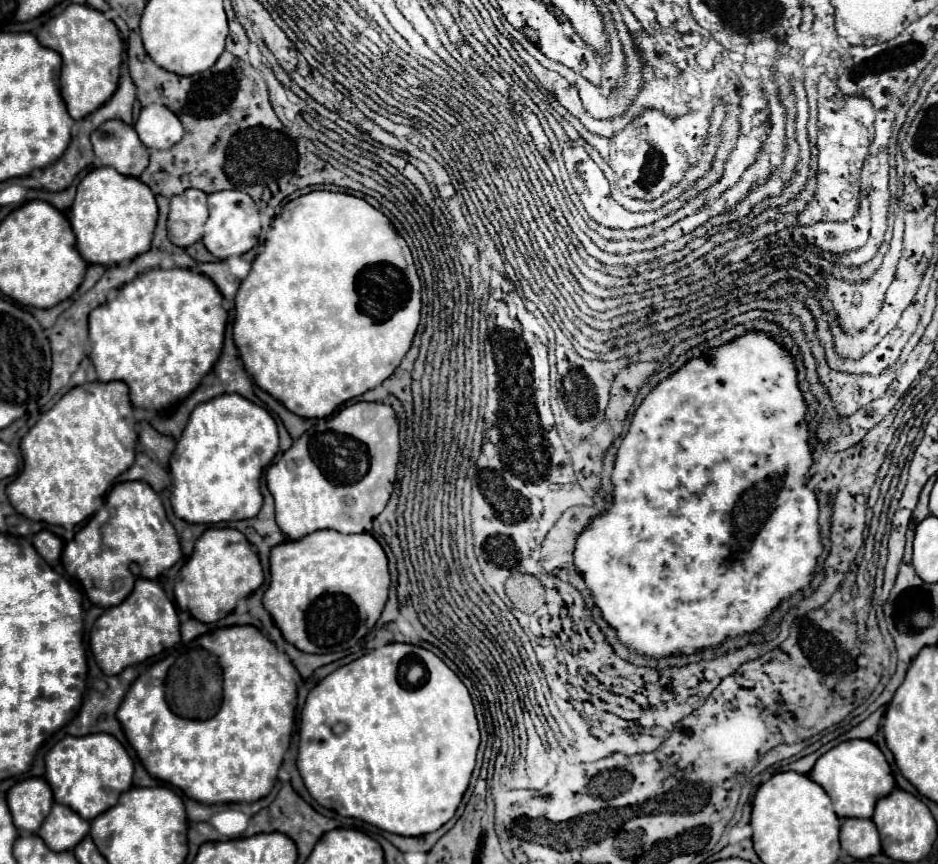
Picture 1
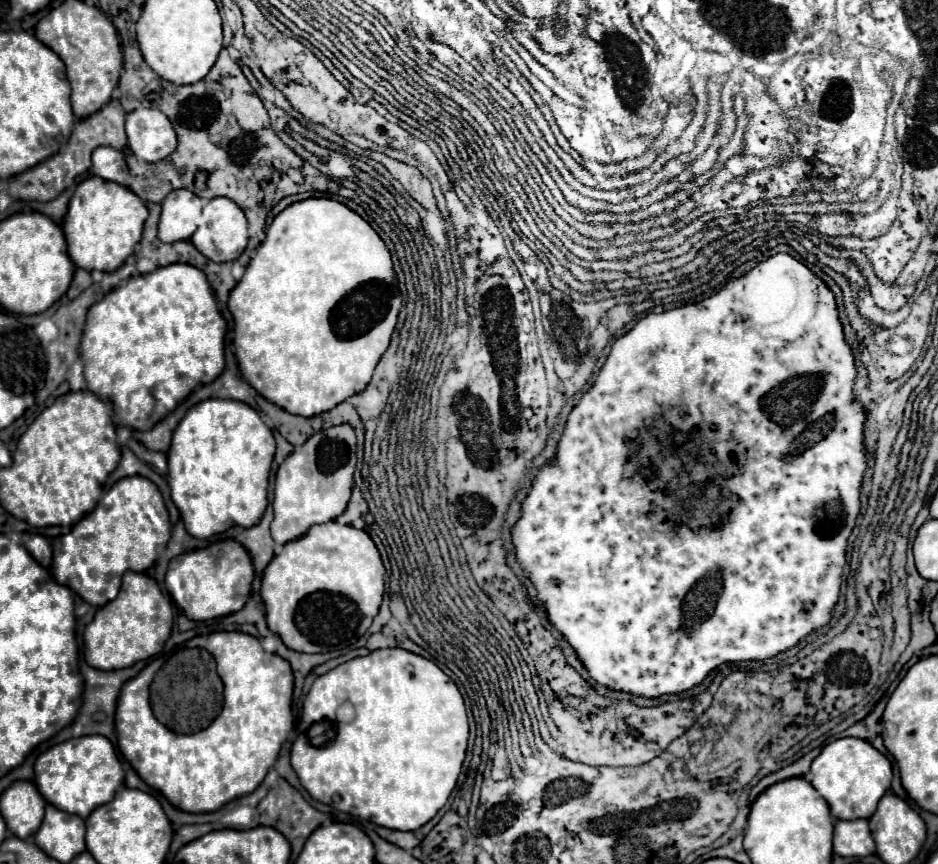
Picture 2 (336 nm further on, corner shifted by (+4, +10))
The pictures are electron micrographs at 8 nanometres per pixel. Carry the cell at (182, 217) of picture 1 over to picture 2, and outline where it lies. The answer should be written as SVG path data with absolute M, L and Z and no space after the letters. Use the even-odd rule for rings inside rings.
M176 189L162 201L162 215L158 225L158 237L164 243L186 241L198 229L198 219L202 213L204 201L188 191Z

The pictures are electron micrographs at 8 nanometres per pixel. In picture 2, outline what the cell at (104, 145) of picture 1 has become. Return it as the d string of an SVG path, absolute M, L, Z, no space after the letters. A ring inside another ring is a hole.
M100 147L100 149L93 151L91 160L91 173L106 179L106 181L126 185L126 181L128 181L128 165L126 165L124 153L120 149Z

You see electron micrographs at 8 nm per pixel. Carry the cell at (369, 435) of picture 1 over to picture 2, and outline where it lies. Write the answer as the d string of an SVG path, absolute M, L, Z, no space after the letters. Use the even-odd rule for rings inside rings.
M332 425L296 447L276 473L274 521L270 525L274 541L284 545L302 537L316 523L328 523L340 517L352 497L356 463L356 433L352 425Z

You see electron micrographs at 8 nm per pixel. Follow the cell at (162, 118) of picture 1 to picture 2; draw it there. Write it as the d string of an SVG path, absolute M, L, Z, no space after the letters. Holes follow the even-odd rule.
M136 109L126 117L130 151L148 163L162 161L176 149L176 133L168 117L158 109Z

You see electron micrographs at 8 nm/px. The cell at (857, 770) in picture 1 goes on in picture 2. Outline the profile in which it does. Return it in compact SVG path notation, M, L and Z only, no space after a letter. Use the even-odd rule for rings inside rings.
M844 737L828 743L812 761L810 769L810 783L828 801L830 813L836 819L868 819L876 811L880 797L890 789L890 781L890 761L868 741L856 737Z

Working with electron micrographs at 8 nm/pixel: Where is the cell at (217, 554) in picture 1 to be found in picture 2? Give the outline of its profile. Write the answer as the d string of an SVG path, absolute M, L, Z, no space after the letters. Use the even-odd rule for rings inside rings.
M236 539L214 541L204 549L182 553L170 561L166 573L166 589L175 605L188 619L206 621L240 611L250 595L254 567L248 551Z

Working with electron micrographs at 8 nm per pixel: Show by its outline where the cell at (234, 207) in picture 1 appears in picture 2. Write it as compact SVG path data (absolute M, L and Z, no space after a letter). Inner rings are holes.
M228 197L210 199L202 211L202 223L190 241L196 245L200 253L204 253L204 257L208 257L214 263L238 259L244 253L248 243L248 223L246 223L244 211Z

